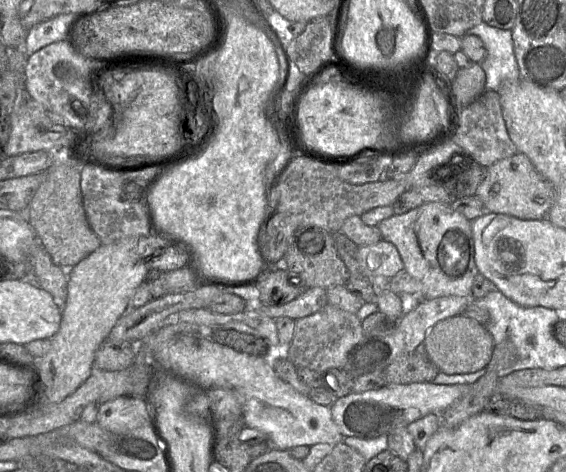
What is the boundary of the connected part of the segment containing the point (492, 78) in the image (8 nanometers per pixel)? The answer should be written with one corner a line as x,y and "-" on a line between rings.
482,21
466,34
479,37
486,48
487,55
479,63
486,75
486,89
498,91
503,82
516,82
521,78
511,30
495,28

